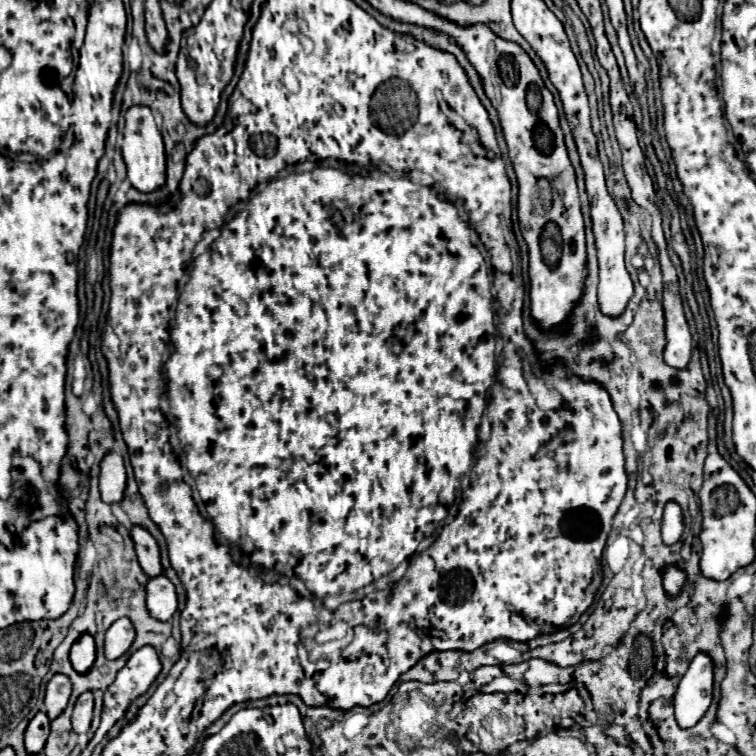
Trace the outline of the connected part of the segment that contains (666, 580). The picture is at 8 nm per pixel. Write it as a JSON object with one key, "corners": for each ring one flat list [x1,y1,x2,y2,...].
{"corners":[[675,564,666,565,662,570,663,588,668,592,668,596,675,598,680,594,682,586,686,582,686,572,678,568]]}

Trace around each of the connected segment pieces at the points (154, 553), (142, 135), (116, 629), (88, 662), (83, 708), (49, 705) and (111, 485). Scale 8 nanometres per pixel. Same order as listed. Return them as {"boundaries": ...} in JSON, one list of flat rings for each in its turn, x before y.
{"boundaries":[[[136,526,130,536,132,536,134,544,136,544,136,554,138,554,140,566,142,566,142,570,146,572,146,576,150,576,150,578,160,576,160,574,162,574,160,548,158,548,154,536,152,536,148,530,140,528,140,526]],[[130,108,126,112,126,130,122,142,122,156,128,166,128,180,140,192,154,192,166,184,166,152,162,134,154,122,150,108]],[[120,618,116,620,108,632,106,632,106,658,108,660,116,660,120,658,124,652,128,652,128,648,134,642,134,626,128,618]],[[82,634,76,640,76,644,72,644,70,660,72,660,72,666,78,674,86,674,92,668,94,660,96,660,96,644,90,634]],[[84,692,76,706,74,706,74,714,72,714,72,726,76,734,84,734,90,730,92,724,92,708,94,708,94,700,90,692]],[[56,674,50,680,50,684,46,688,46,700,44,700,46,714,48,714,50,720,58,718,64,712,64,708,68,704,68,698,70,698,70,692,72,692,72,684,70,684,68,676]],[[110,452,100,466,100,494,106,504,118,504,126,490,126,468,120,454]]]}

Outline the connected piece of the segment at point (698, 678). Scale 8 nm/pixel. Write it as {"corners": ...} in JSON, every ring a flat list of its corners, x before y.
{"corners":[[700,652,690,662,688,672,682,676,676,694,676,722,680,728,692,728,706,714,712,702,714,662,706,652]]}

